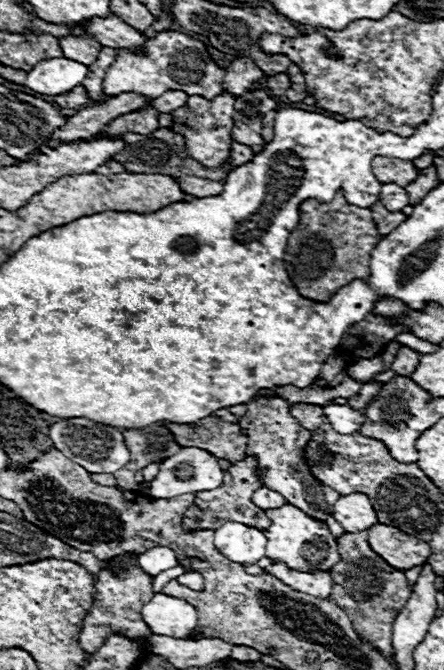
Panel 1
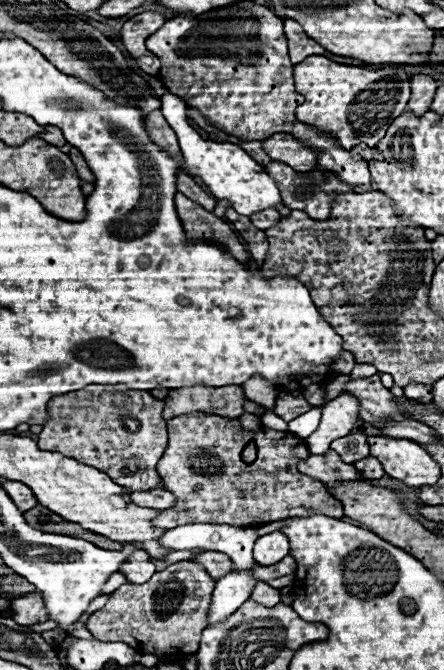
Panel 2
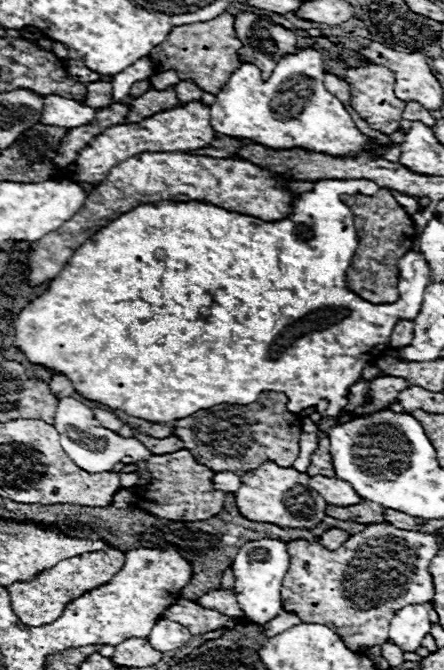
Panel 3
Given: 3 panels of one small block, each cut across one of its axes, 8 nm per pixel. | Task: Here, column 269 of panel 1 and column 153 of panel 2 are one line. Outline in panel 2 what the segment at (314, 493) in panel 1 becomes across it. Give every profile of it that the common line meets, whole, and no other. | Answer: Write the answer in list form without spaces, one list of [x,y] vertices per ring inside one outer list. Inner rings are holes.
[[[82,388],[78,392],[58,396],[48,404],[48,420],[38,434],[38,448],[60,452],[68,458],[106,472],[110,480],[128,490],[158,488],[160,476],[156,464],[166,450],[166,422],[162,420],[164,400],[156,400],[150,392],[134,392],[128,388]]]

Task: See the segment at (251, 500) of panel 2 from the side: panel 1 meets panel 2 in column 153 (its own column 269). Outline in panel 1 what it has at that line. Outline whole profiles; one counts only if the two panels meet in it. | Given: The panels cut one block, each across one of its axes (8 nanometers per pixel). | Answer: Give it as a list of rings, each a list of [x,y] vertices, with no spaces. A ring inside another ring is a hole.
[[[246,458],[240,462],[234,462],[224,474],[226,474],[226,480],[222,482],[220,488],[196,494],[194,504],[186,510],[186,520],[182,526],[186,530],[216,530],[224,522],[240,522],[240,524],[260,528],[260,530],[270,526],[270,520],[266,518],[264,510],[258,510],[258,506],[252,504],[254,490],[258,490],[262,486],[262,482],[256,476],[256,460]]]

